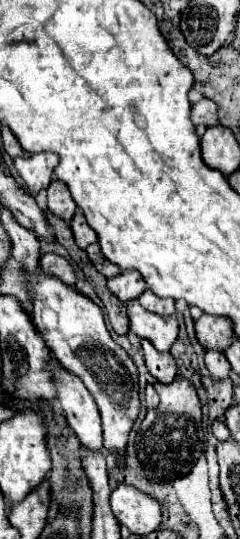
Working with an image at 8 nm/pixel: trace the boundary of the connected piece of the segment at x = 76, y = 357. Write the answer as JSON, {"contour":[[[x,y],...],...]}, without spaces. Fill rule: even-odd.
{"contour":[[[41,273],[37,279],[27,279],[25,275],[25,287],[29,289],[29,293],[33,295],[33,323],[37,327],[37,331],[41,333],[41,337],[45,339],[47,347],[51,349],[51,353],[55,355],[55,359],[71,373],[75,373],[85,387],[91,391],[97,407],[99,407],[99,415],[101,415],[101,425],[103,425],[103,447],[109,453],[115,453],[117,457],[117,467],[125,467],[125,455],[127,455],[127,439],[129,439],[129,431],[141,411],[141,401],[139,401],[139,385],[137,385],[137,367],[133,363],[133,359],[127,355],[127,351],[123,347],[119,347],[113,339],[111,333],[107,331],[105,325],[105,317],[103,311],[85,295],[81,295],[77,289],[61,283],[55,277],[49,277],[45,273]]]}

